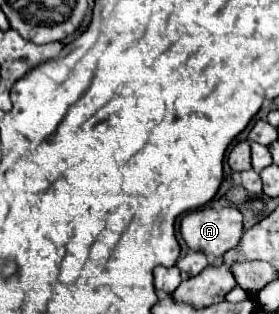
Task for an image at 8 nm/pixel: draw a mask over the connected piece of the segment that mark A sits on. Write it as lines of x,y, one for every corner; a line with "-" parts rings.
201,208
181,218
181,236
185,244
203,252
211,260
221,258
227,250
233,250
243,234
243,216
237,208

